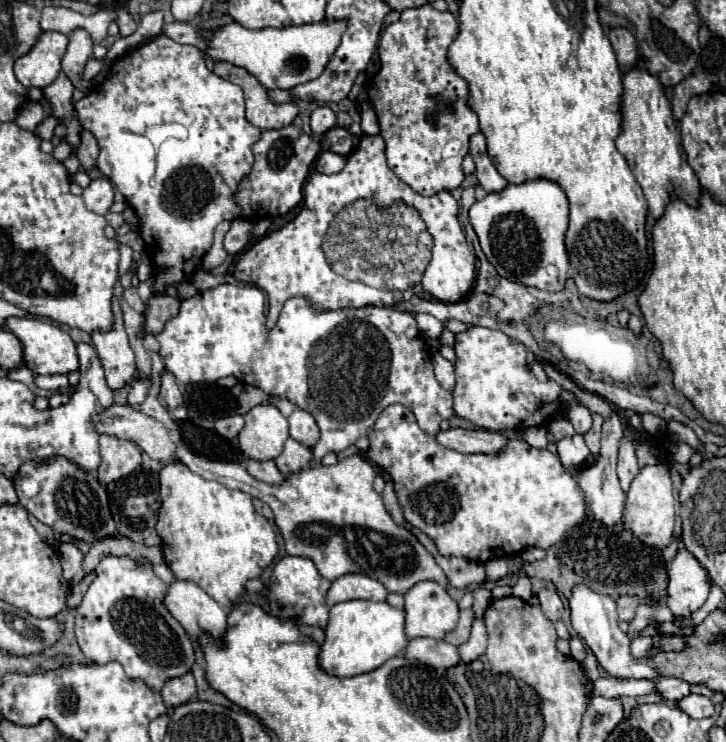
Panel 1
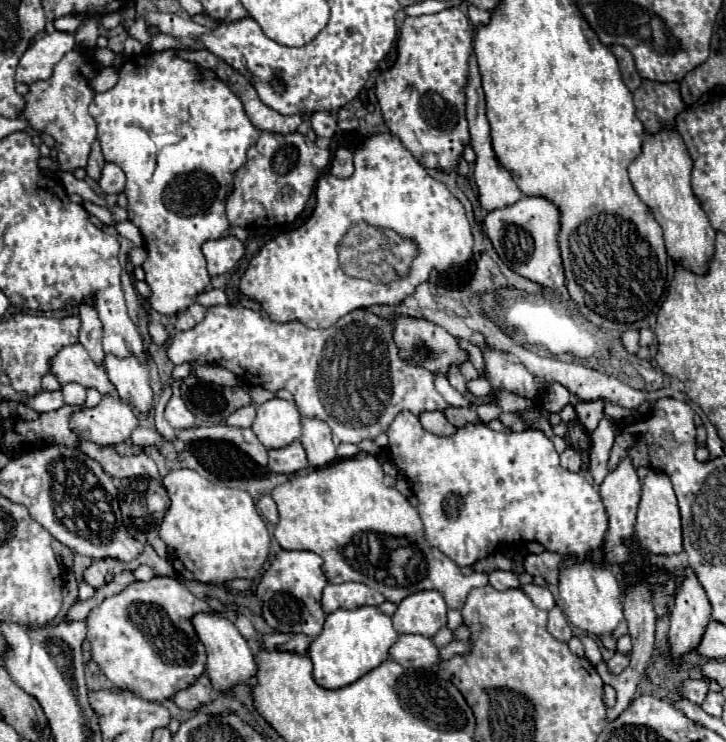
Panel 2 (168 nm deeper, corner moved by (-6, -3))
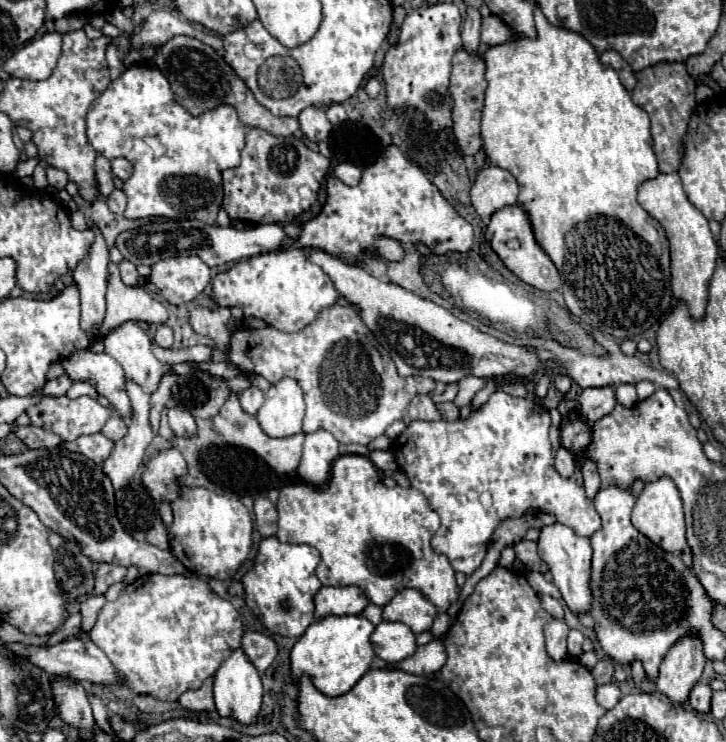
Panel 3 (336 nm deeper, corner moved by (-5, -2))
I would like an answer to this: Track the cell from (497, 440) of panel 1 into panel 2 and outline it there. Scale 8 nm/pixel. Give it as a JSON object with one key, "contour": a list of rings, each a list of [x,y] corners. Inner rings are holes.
{"contour":[[[421,412],[419,420],[425,430],[429,430],[437,436],[449,436],[455,432],[455,426],[449,424],[449,420],[445,418],[443,412]]]}

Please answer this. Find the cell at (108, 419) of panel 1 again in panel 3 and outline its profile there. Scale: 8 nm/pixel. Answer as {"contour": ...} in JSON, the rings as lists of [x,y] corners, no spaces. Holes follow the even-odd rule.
{"contour":[[[66,395],[60,399],[40,399],[40,403],[26,413],[30,415],[32,425],[40,425],[60,435],[64,441],[100,433],[112,417],[112,411],[92,397],[68,399]]]}

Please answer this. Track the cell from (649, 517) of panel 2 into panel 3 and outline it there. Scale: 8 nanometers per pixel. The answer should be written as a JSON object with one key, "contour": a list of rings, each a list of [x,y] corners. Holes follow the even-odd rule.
{"contour":[[[660,477],[658,481],[646,483],[642,493],[638,495],[636,507],[632,511],[632,525],[646,535],[654,545],[662,547],[668,553],[680,553],[686,547],[686,527],[682,513],[682,499],[678,487],[670,477]]]}

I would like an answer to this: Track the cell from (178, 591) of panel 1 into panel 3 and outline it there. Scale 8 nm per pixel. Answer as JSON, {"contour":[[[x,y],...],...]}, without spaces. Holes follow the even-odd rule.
{"contour":[[[234,649],[214,673],[214,701],[222,717],[234,717],[240,723],[252,723],[262,705],[262,681],[258,669],[242,649]]]}

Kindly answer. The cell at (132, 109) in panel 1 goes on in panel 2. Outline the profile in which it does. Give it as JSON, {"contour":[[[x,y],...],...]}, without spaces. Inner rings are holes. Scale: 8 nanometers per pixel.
{"contour":[[[165,50],[165,52],[149,52],[149,54],[139,54],[139,56],[129,56],[123,66],[119,68],[119,82],[101,94],[95,94],[93,102],[89,104],[89,114],[93,116],[93,120],[97,122],[97,138],[101,142],[101,150],[107,162],[117,164],[125,174],[127,174],[127,184],[125,184],[125,196],[127,196],[127,212],[129,212],[129,222],[133,222],[141,236],[143,236],[143,244],[147,248],[147,260],[143,262],[143,270],[147,274],[145,282],[151,286],[153,294],[151,294],[151,306],[161,312],[161,314],[177,314],[183,312],[185,308],[189,308],[189,304],[193,304],[193,298],[201,292],[205,292],[205,288],[211,282],[211,276],[207,272],[205,266],[205,256],[201,252],[201,244],[205,240],[213,240],[213,238],[221,238],[227,234],[229,222],[225,216],[225,200],[233,190],[233,174],[247,162],[247,150],[257,142],[259,138],[259,130],[249,122],[249,118],[245,116],[243,104],[241,100],[231,92],[231,88],[227,84],[223,84],[221,80],[215,78],[213,72],[205,72],[201,76],[199,68],[187,60],[181,60],[177,56],[177,50]]]}

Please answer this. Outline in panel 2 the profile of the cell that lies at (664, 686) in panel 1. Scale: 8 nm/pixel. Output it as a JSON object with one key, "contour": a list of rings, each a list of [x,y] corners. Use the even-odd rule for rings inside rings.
{"contour":[[[685,680],[683,682],[683,698],[691,700],[693,704],[701,706],[707,692],[709,692],[709,682],[707,680]]]}

